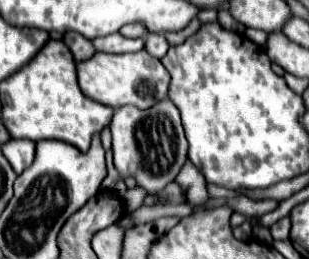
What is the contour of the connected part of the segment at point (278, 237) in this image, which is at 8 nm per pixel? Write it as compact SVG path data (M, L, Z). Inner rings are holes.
M283 217L281 221L277 221L277 223L271 227L271 235L273 235L275 241L285 241L285 239L289 239L289 229L291 229L289 217Z

